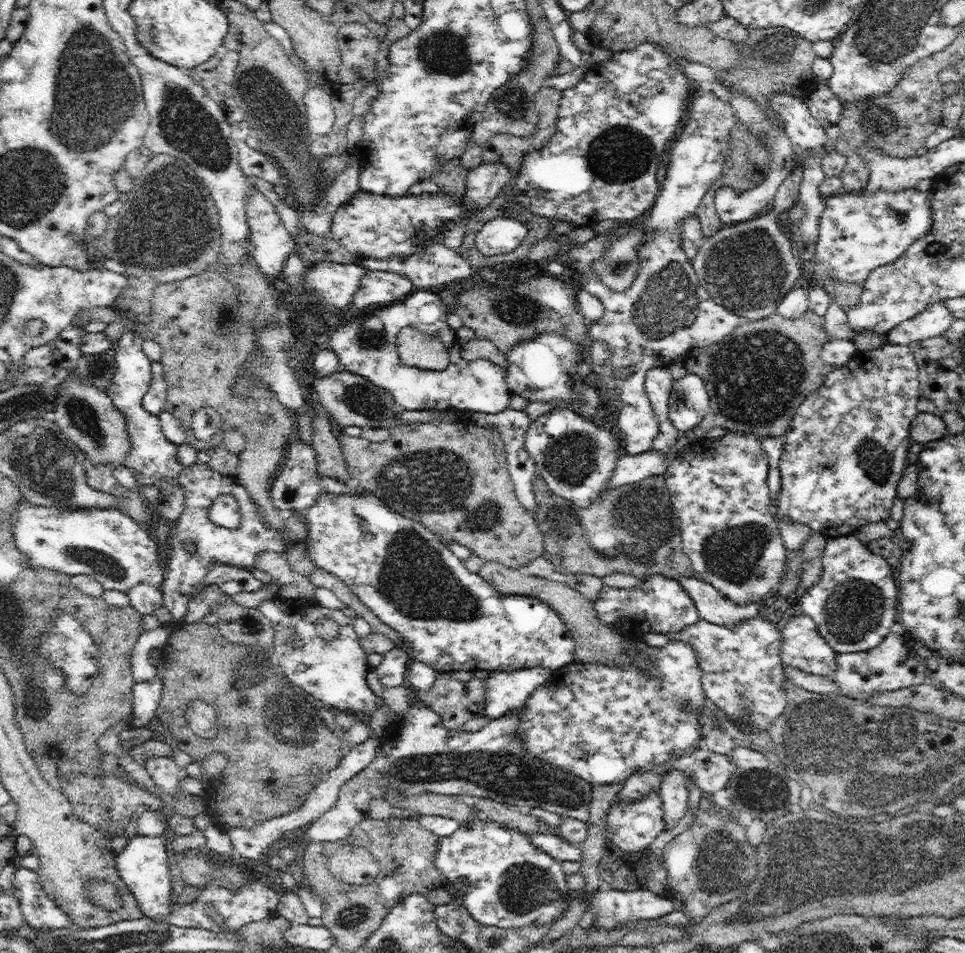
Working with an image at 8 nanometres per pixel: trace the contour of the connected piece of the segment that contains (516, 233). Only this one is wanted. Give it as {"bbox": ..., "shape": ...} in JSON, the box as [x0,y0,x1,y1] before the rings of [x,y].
{"bbox":[475,217,527,257],"shape":[[[496,217],[487,221],[478,231],[475,245],[484,257],[508,253],[522,246],[527,228],[517,219]]]}

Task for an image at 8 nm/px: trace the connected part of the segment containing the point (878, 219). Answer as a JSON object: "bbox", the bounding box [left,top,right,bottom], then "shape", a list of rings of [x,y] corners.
{"bbox":[813,189,931,286],"shape":[[[916,189],[896,193],[844,191],[828,197],[825,204],[813,257],[813,278],[818,280],[835,278],[863,286],[872,270],[898,261],[913,242],[931,231],[931,194]]]}

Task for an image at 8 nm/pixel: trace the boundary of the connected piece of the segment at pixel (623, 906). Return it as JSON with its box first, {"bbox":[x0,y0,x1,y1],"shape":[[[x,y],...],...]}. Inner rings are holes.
{"bbox":[579,889,673,928],"shape":[[[611,889],[608,892],[596,892],[589,898],[590,907],[586,910],[586,919],[579,927],[597,926],[597,928],[618,928],[636,920],[653,920],[661,918],[673,911],[673,902],[669,896],[654,894],[650,889],[620,890]]]}

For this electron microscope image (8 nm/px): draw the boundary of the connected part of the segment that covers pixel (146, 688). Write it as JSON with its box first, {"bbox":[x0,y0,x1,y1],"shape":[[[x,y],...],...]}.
{"bbox":[132,675,163,727],"shape":[[[158,675],[152,680],[138,682],[133,687],[132,724],[134,727],[144,727],[150,718],[155,716],[158,700],[163,690],[162,678]]]}

